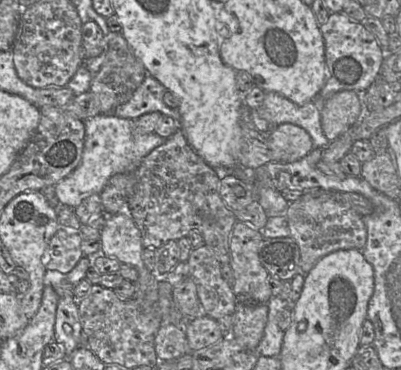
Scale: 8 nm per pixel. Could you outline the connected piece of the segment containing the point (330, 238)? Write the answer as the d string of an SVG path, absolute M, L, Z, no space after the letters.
M321 188L305 190L297 200L288 205L285 211L290 236L296 241L300 252L301 273L306 275L324 256L347 249L362 251L367 240L367 229L362 216L337 201L333 194Z

